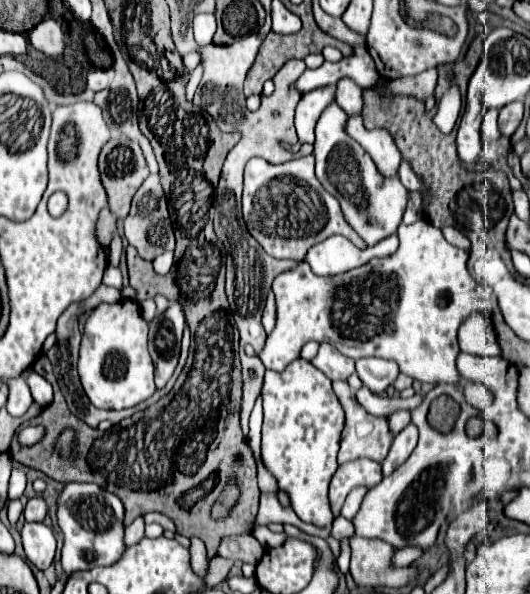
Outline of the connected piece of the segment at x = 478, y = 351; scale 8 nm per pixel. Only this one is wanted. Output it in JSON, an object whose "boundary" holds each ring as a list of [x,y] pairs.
{"boundary":[[[490,311],[470,315],[458,329],[458,345],[460,351],[470,355],[492,357],[496,355],[494,349],[494,327]]]}

